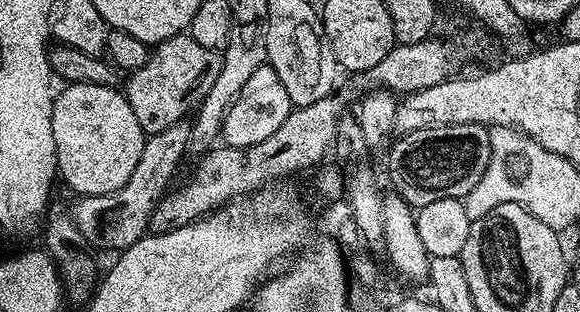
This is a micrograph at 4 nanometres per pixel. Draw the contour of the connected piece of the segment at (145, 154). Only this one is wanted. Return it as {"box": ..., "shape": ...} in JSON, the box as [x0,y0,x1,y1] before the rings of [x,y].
{"box":[72,120,191,251],"shape":[[[185,120],[178,121],[159,133],[149,134],[140,151],[140,163],[136,163],[136,171],[128,175],[124,187],[111,193],[95,193],[77,198],[78,202],[74,207],[72,205],[72,216],[80,235],[84,235],[91,247],[95,250],[121,251],[132,247],[132,243],[136,243],[141,237],[147,236],[150,216],[171,188],[170,180],[173,179],[182,156],[188,153],[190,129],[191,122]]]}

